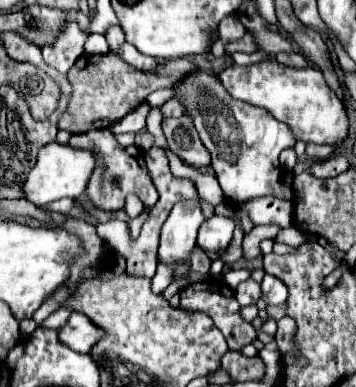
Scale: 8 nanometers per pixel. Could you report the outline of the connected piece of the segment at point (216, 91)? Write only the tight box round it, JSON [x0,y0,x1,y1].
[174,69,294,205]

